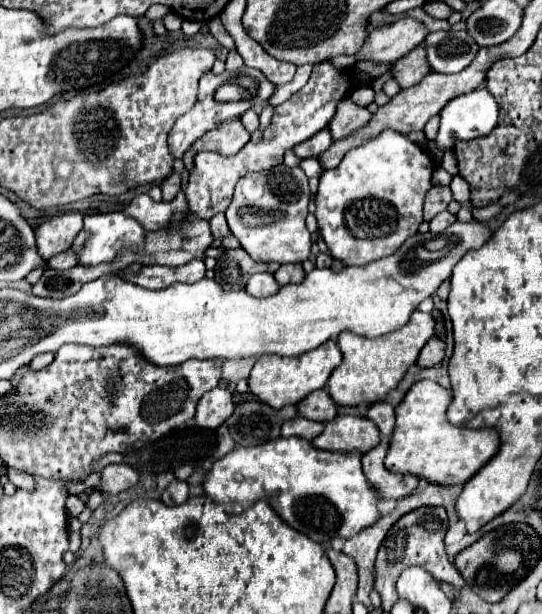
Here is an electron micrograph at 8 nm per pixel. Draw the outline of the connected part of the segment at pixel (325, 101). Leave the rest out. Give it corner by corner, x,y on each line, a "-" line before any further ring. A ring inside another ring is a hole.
328,61
314,65
310,81
298,93
294,93
286,103
276,107
272,123
264,131
264,137
258,143
244,145
242,151
238,151
234,157
224,157
220,153
206,153
206,151
198,153
194,157
194,171
190,173
190,181
186,187
186,197
190,205
188,217
210,219
218,211
226,211
238,179
242,179
248,171
264,171
280,165
286,149
296,147
304,139
310,139
314,133
324,129
336,111
336,103
352,91
352,79
344,75
348,75
348,71
338,71

